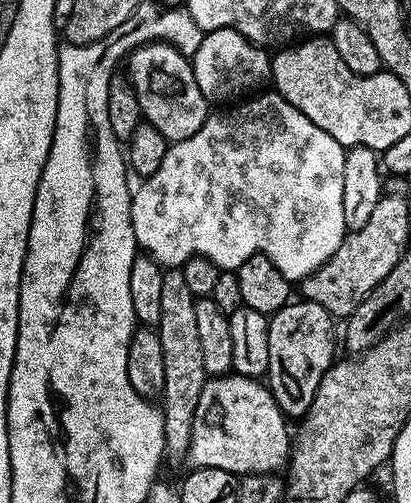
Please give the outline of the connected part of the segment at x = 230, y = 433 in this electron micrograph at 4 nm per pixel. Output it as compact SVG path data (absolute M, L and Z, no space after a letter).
M226 375L206 380L203 395L199 395L199 407L195 407L195 419L191 427L191 443L187 454L190 466L198 469L222 469L228 473L277 473L286 468L291 452L291 441L285 438L287 418L275 403L268 384L252 377Z

